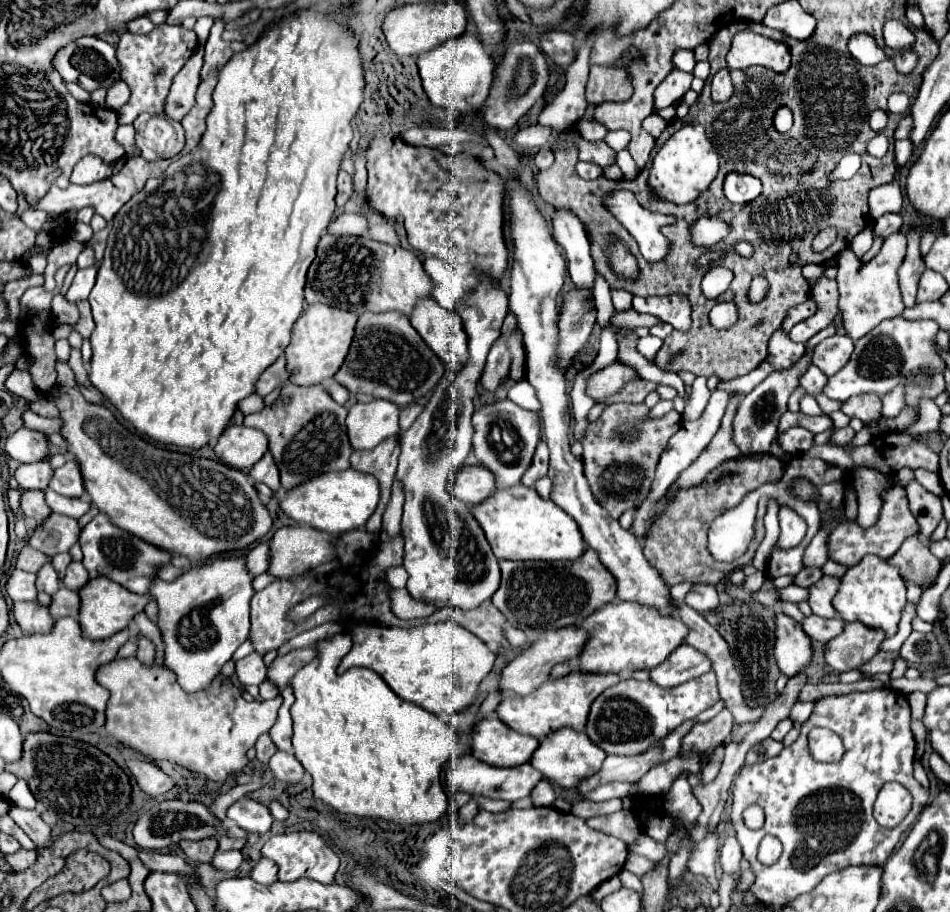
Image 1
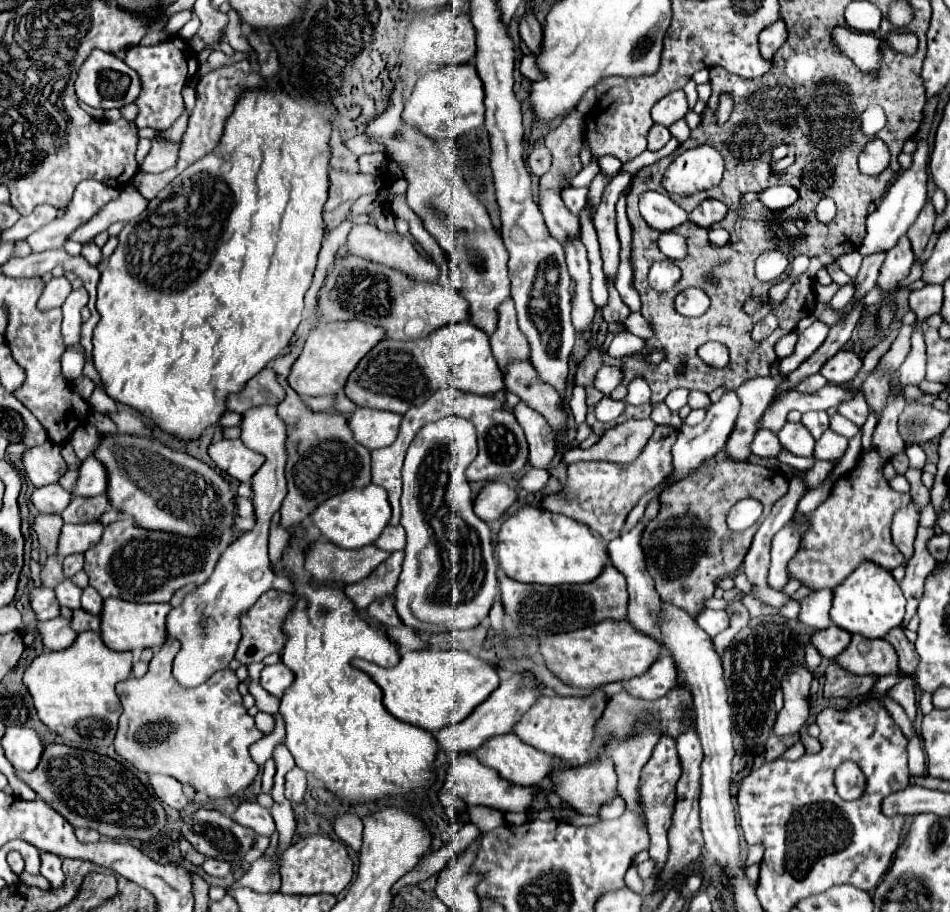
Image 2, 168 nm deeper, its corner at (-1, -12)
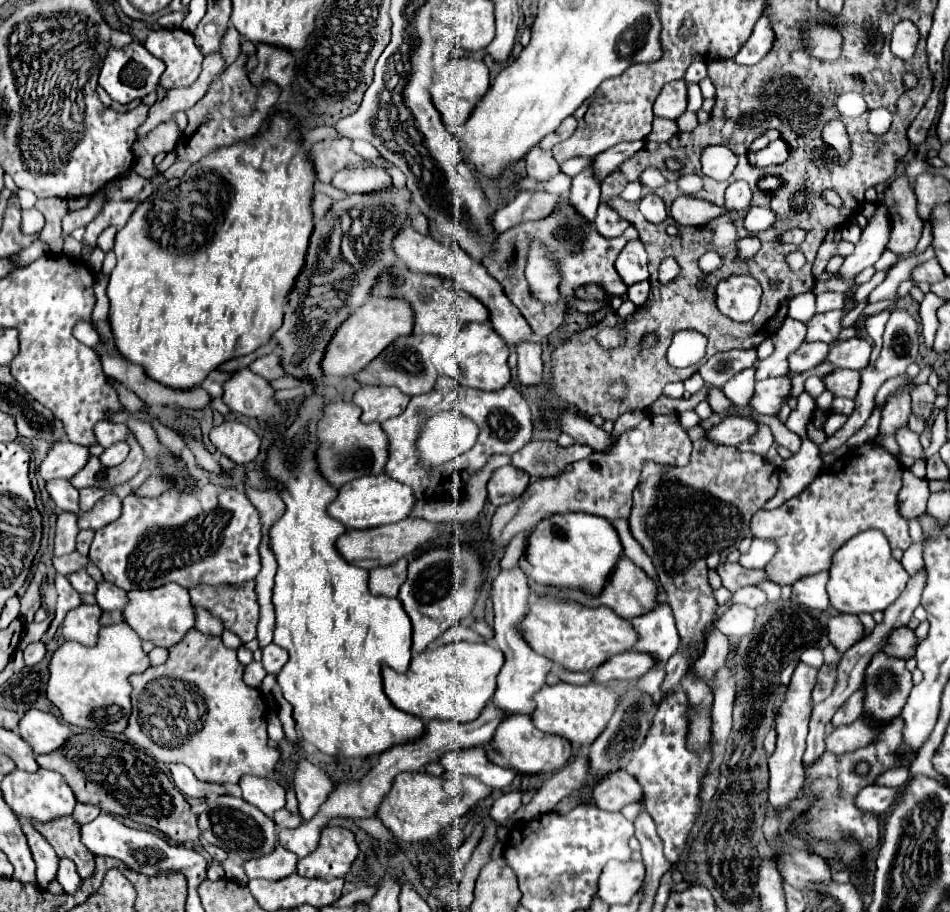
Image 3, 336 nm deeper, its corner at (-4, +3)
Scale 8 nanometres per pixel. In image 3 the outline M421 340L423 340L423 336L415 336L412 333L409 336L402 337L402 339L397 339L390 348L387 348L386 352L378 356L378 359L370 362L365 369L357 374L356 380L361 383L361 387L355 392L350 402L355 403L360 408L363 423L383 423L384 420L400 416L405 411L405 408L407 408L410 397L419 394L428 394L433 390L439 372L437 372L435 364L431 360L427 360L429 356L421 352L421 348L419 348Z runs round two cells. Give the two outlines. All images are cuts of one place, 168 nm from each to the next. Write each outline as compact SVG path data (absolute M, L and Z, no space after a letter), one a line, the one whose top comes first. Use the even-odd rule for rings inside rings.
M410 334L409 336L397 339L390 348L387 348L386 352L378 356L378 359L370 362L356 376L361 385L370 386L393 386L399 388L403 394L408 394L409 397L419 394L428 394L433 390L435 381L437 380L437 368L431 360L427 360L429 356L421 352L419 344L421 344L423 336L415 336Z
M361 385L350 402L360 408L363 423L383 423L400 416L407 408L410 397L393 386Z

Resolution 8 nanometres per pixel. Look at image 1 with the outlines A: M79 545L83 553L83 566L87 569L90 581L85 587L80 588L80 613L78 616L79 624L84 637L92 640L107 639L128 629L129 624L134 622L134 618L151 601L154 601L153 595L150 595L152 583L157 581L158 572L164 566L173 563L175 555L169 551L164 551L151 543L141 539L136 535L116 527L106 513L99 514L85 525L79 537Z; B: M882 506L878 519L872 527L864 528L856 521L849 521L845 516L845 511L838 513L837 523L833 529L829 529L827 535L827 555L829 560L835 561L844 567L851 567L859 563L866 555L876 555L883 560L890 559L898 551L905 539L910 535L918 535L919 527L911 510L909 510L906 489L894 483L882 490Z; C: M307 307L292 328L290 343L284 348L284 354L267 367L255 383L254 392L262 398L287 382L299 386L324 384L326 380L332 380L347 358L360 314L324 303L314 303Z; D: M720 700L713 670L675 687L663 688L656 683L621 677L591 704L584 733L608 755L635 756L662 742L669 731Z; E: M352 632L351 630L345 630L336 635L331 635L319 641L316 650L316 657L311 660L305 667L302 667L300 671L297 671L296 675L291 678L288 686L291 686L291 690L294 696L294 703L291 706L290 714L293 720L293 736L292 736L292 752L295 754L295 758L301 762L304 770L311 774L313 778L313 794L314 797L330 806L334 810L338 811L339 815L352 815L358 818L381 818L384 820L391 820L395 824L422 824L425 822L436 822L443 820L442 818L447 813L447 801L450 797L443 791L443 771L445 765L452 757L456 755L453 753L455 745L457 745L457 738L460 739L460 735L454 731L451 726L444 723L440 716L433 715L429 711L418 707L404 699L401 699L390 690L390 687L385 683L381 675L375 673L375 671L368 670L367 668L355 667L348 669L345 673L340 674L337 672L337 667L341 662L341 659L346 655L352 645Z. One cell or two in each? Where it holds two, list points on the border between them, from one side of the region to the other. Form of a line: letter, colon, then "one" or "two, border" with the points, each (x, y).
A: two, border (90, 579), (99, 575), (106, 576), (128, 590), (149, 594)
B: one
C: two, border (284, 354), (285, 368), (288, 381)
D: one
E: one

